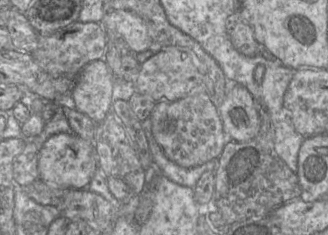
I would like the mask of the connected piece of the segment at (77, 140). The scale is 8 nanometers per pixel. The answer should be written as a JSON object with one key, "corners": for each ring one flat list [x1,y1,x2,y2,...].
{"corners":[[74,133,52,135,42,145,38,158,39,179,51,186,69,189,87,189,98,167,94,143]]}

